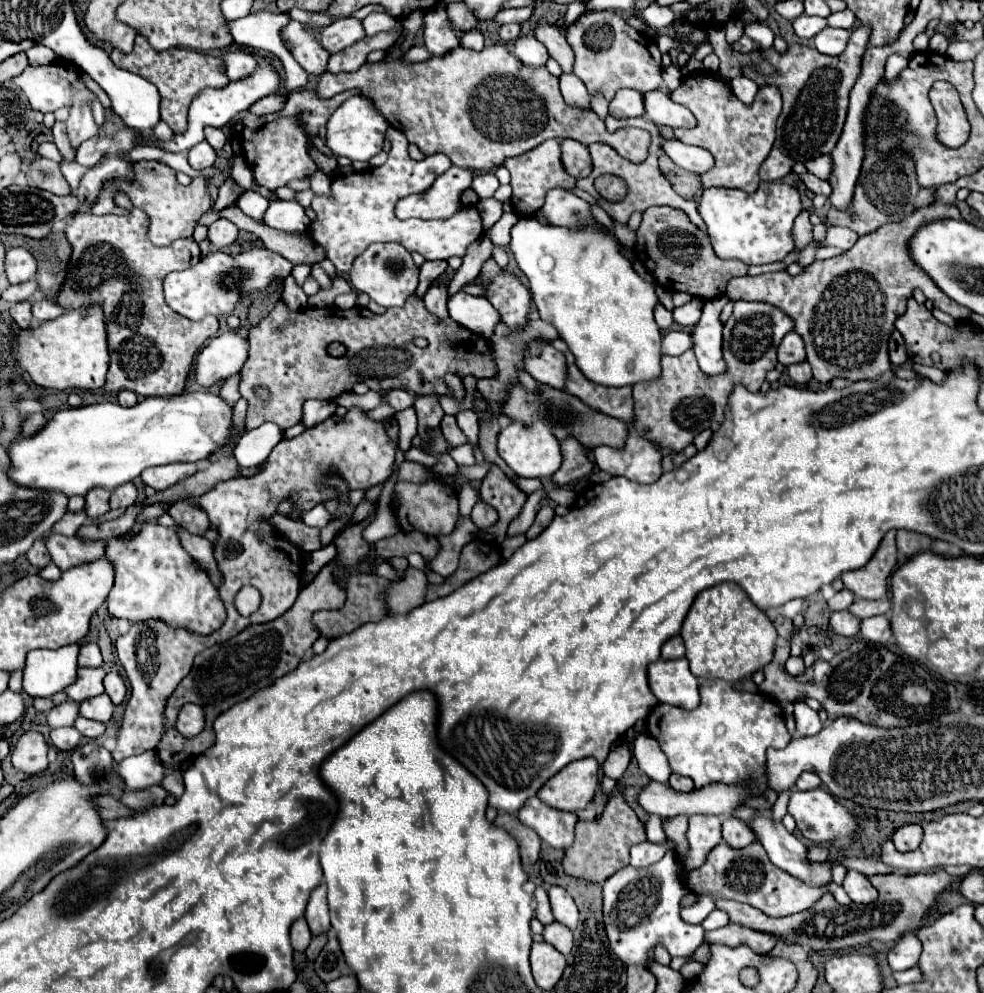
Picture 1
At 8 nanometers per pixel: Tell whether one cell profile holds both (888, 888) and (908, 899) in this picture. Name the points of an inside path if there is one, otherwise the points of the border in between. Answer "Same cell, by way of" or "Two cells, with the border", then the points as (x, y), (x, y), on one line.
Same cell, by way of (899, 888)

